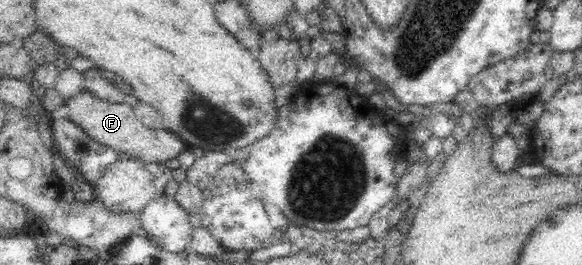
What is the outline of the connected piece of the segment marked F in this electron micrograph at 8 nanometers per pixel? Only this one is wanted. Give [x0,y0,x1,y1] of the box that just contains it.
[63,91,185,164]

